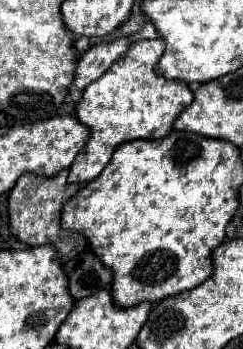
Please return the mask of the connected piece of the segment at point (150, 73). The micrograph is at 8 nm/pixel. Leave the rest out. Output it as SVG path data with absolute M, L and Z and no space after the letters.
M161 39L133 43L97 81L85 87L75 117L89 127L89 141L69 167L69 183L89 183L109 163L113 151L133 139L161 139L171 133L177 115L189 107L193 93L185 83L159 77L153 67L165 51Z

